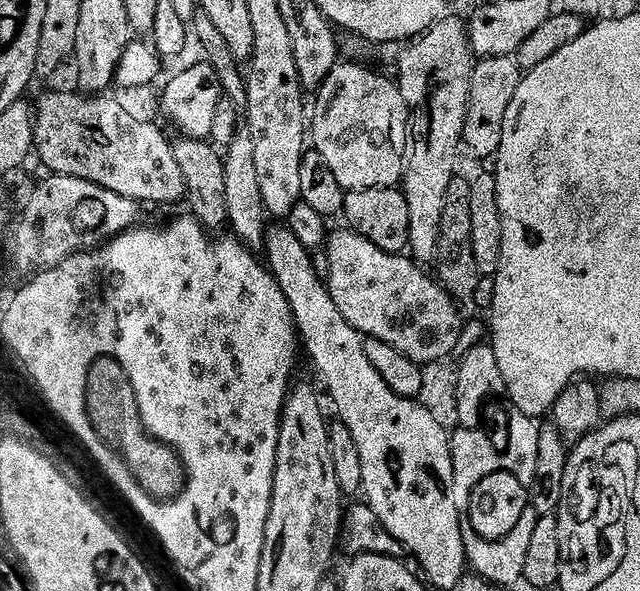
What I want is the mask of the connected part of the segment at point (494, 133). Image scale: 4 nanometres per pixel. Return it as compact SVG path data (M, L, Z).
M516 56L483 57L474 64L467 119L463 127L463 145L466 150L470 149L477 157L492 158L496 154L503 139L503 119L507 119L507 107L511 107L511 99L515 99L515 91L522 76L523 70Z

